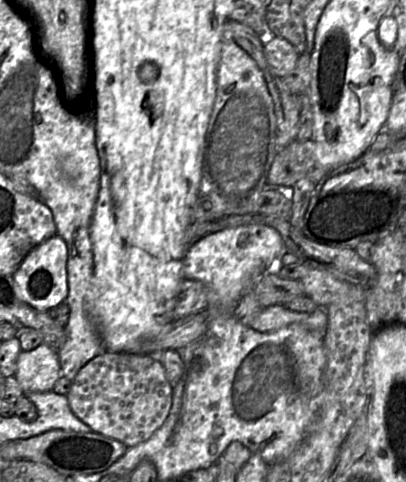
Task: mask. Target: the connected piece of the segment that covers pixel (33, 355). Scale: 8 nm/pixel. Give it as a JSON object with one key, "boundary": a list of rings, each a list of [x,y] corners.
{"boundary":[[[43,342],[33,350],[20,352],[15,378],[25,394],[53,391],[60,376],[59,345]]]}

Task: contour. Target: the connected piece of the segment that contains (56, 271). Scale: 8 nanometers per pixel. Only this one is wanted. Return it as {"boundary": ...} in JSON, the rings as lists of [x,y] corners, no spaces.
{"boundary":[[[54,235],[35,247],[13,275],[20,297],[41,311],[48,311],[66,301],[68,296],[68,247],[60,235]]]}

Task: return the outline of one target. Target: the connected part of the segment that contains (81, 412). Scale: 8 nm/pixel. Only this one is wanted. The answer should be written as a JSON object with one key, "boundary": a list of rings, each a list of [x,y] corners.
{"boundary":[[[103,352],[78,372],[67,397],[72,412],[93,432],[133,447],[162,426],[172,406],[173,389],[156,355]]]}

